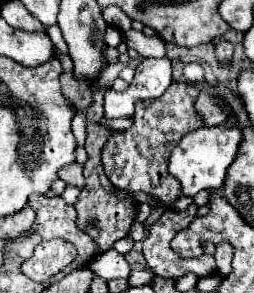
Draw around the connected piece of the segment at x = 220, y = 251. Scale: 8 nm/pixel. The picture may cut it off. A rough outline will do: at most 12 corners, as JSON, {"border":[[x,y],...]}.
{"border":[[226,242],[216,246],[216,268],[222,276],[230,270],[232,248]]}

